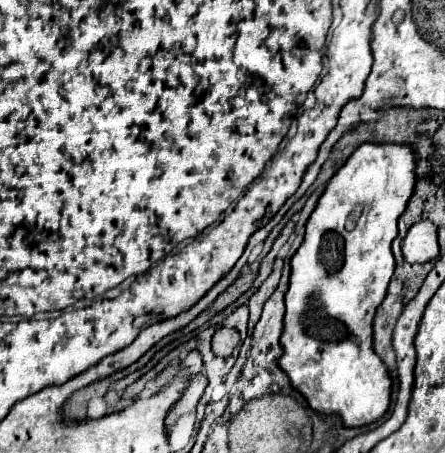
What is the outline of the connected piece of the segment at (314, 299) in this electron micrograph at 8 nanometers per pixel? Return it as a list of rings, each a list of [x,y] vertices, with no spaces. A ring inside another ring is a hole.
[[[362,143],[352,155],[350,159],[336,171],[336,175],[328,181],[328,187],[324,191],[324,195],[320,197],[316,209],[312,211],[308,223],[306,223],[306,237],[304,243],[300,245],[300,249],[296,251],[296,255],[292,257],[292,275],[290,275],[290,287],[286,291],[284,303],[286,303],[286,315],[284,315],[284,333],[282,333],[282,347],[284,347],[284,355],[280,359],[280,367],[282,371],[288,375],[292,387],[296,391],[300,391],[304,395],[304,399],[308,401],[308,405],[320,413],[320,415],[338,415],[342,417],[342,425],[344,427],[364,427],[364,425],[372,425],[376,423],[388,409],[390,405],[390,387],[392,381],[388,377],[386,365],[378,359],[378,355],[374,355],[372,349],[372,319],[374,319],[374,311],[376,307],[382,303],[384,295],[386,295],[386,287],[388,281],[394,273],[394,255],[392,255],[392,241],[398,235],[398,217],[402,215],[402,211],[406,209],[406,203],[410,201],[412,193],[414,193],[414,185],[416,185],[416,157],[414,157],[414,147],[410,143]]]

